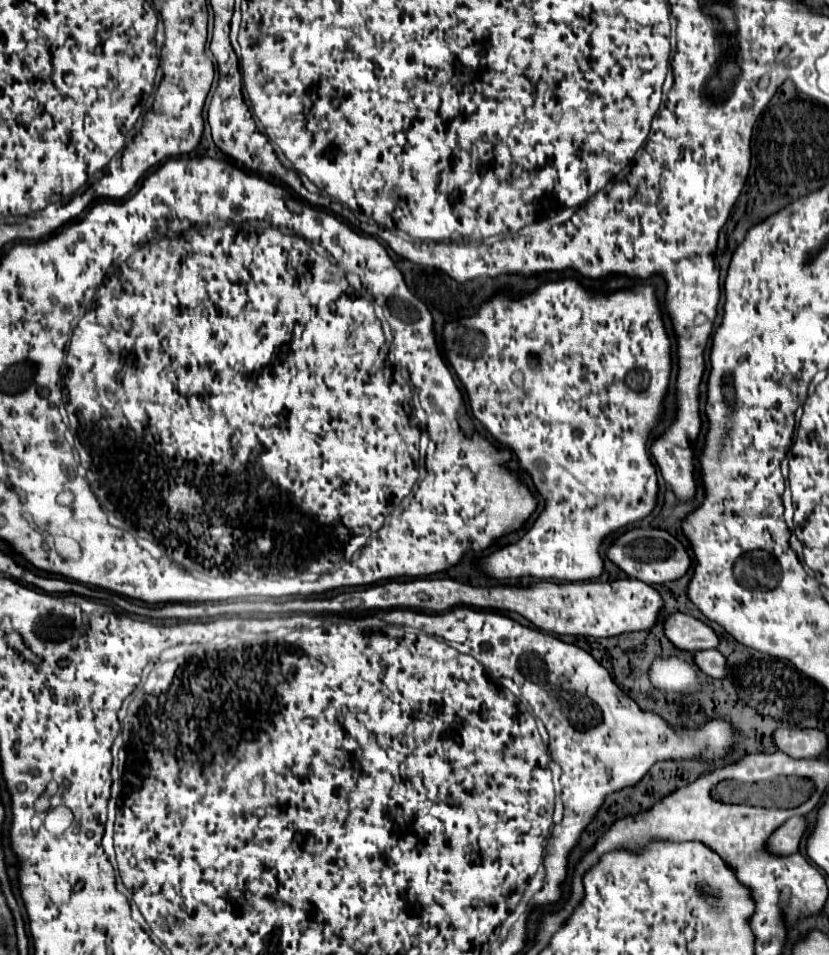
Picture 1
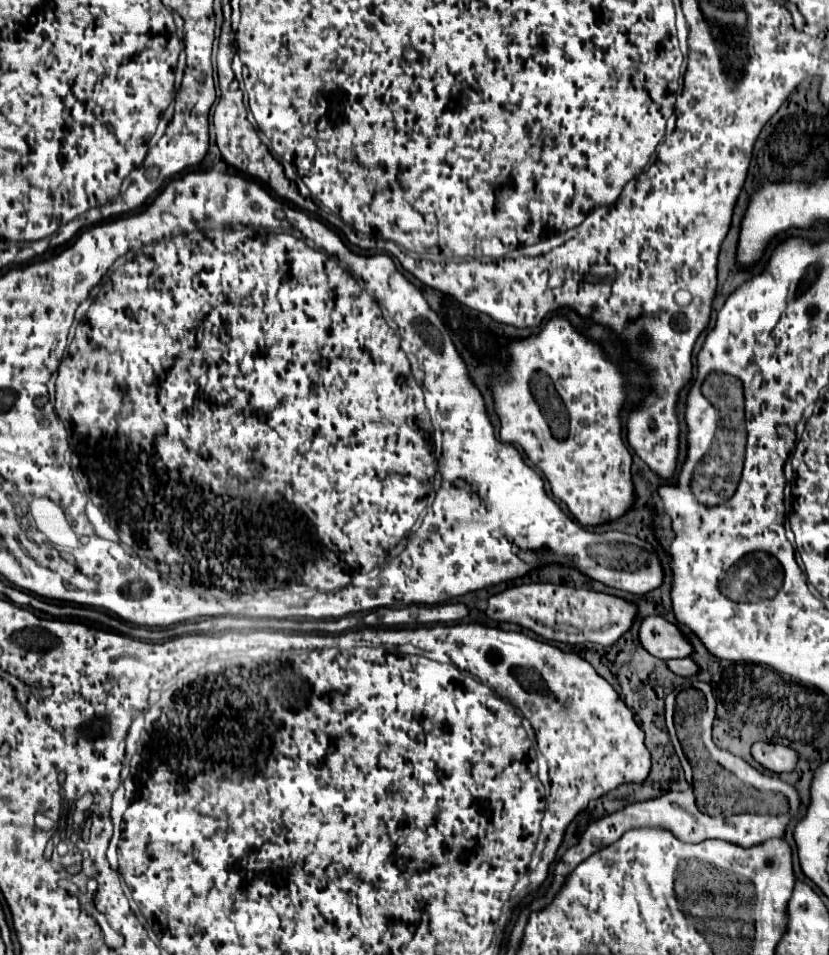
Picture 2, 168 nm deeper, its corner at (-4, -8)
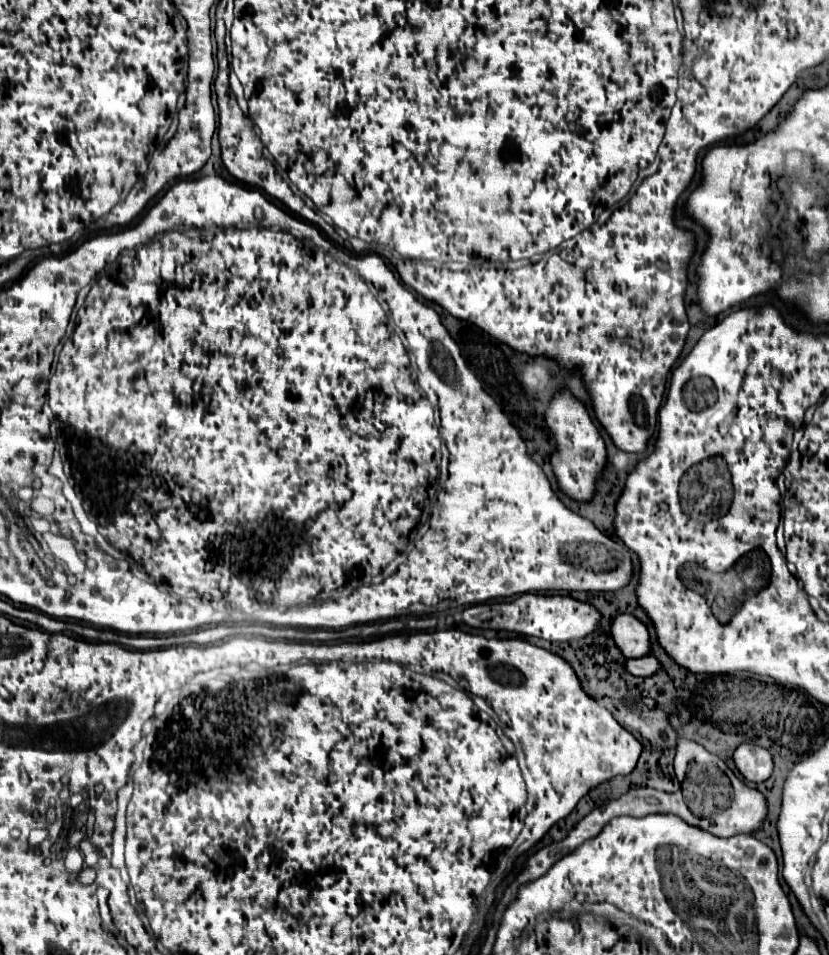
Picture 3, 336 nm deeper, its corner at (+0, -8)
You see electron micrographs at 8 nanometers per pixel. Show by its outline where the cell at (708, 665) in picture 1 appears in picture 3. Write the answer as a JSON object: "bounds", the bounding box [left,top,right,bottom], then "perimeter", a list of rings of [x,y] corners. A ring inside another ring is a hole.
{"bounds":[625,654,661,676],"perimeter":[[[647,654],[643,658],[631,658],[625,666],[635,676],[653,676],[657,674],[657,670],[661,670],[661,662],[653,654]]]}

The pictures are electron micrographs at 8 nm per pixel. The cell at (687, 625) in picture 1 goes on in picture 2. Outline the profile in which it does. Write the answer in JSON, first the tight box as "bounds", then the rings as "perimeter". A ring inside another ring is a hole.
{"bounds":[639,616,693,660],"perimeter":[[[647,616],[641,620],[639,642],[651,656],[661,660],[685,658],[693,652],[679,628],[661,616]]]}

